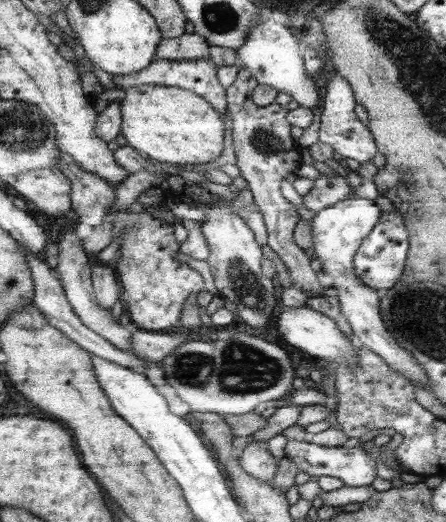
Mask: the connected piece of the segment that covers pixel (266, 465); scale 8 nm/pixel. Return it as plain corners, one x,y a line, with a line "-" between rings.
248,443
239,462
248,474
266,483
271,483
278,469
278,460
268,451
267,443

